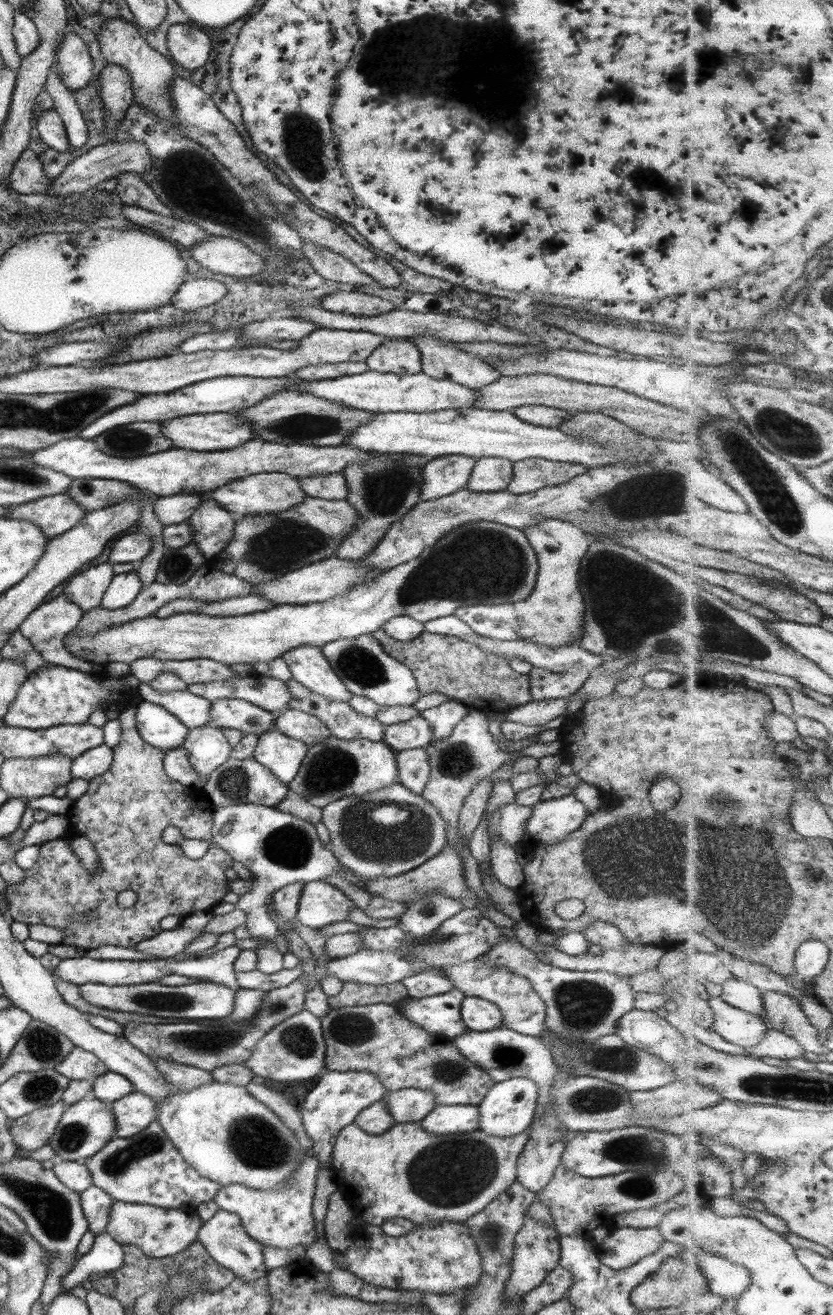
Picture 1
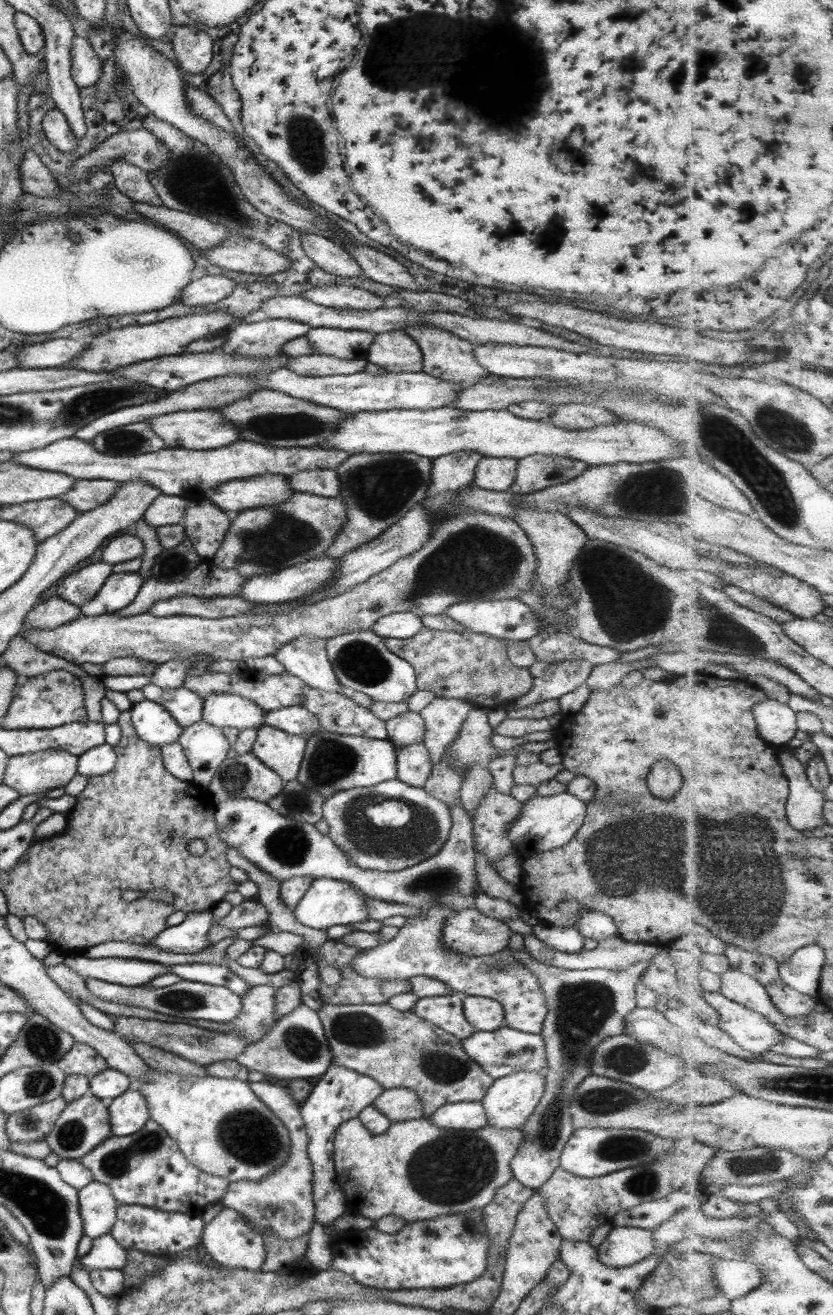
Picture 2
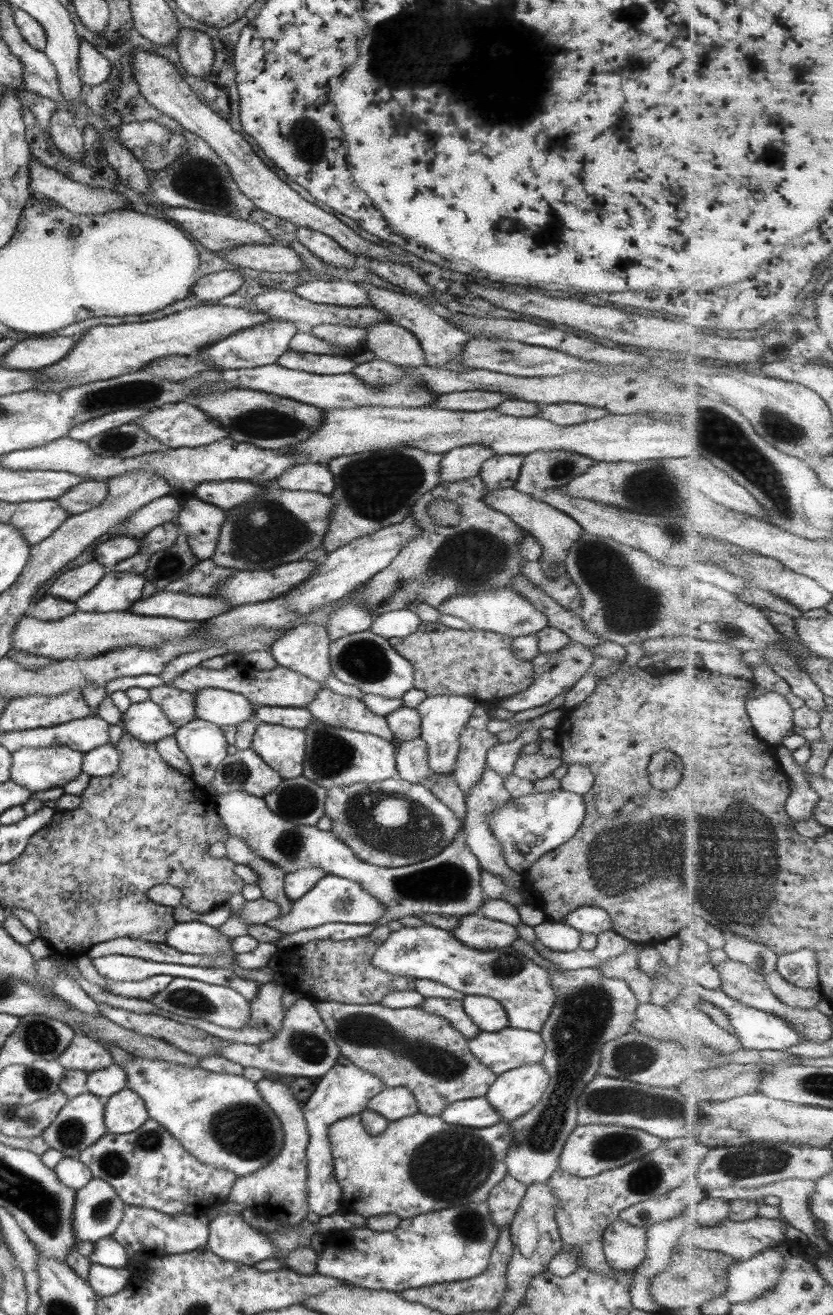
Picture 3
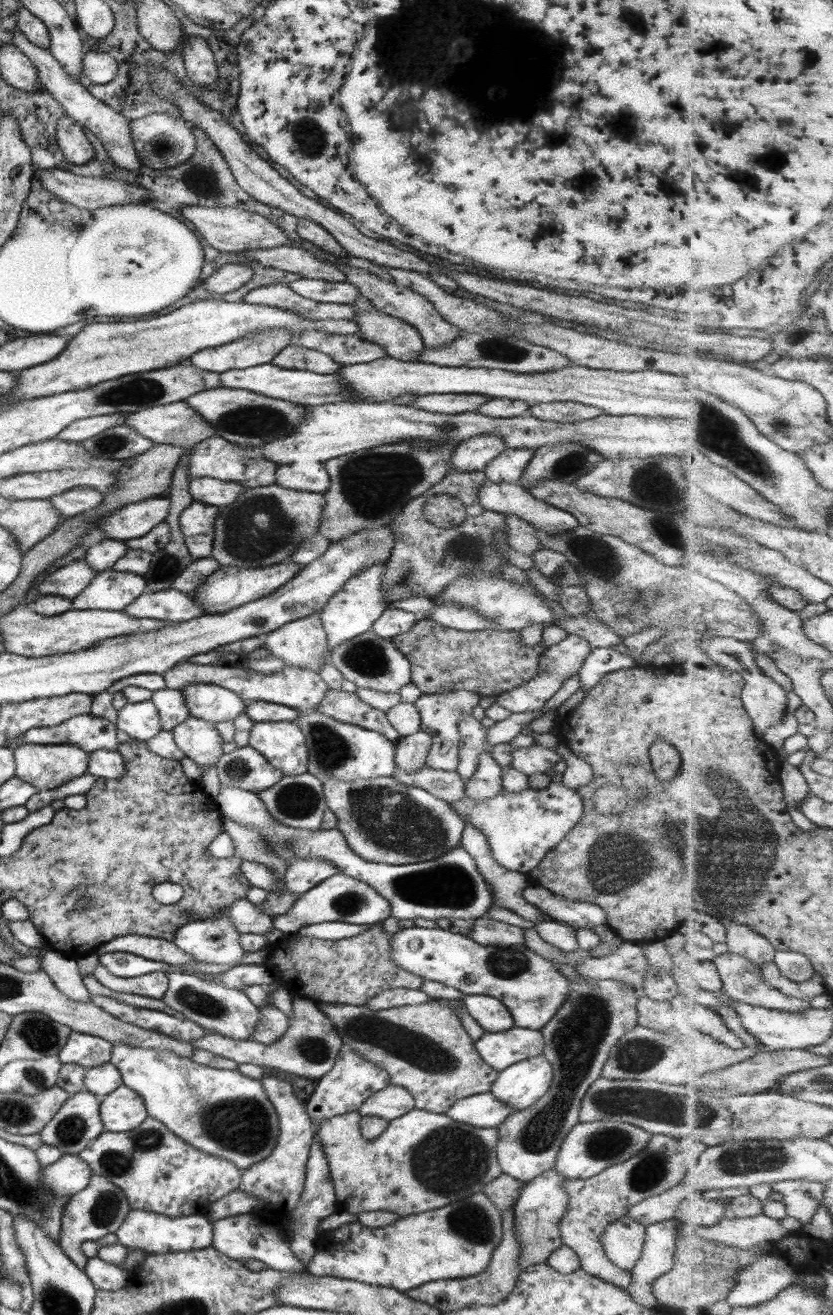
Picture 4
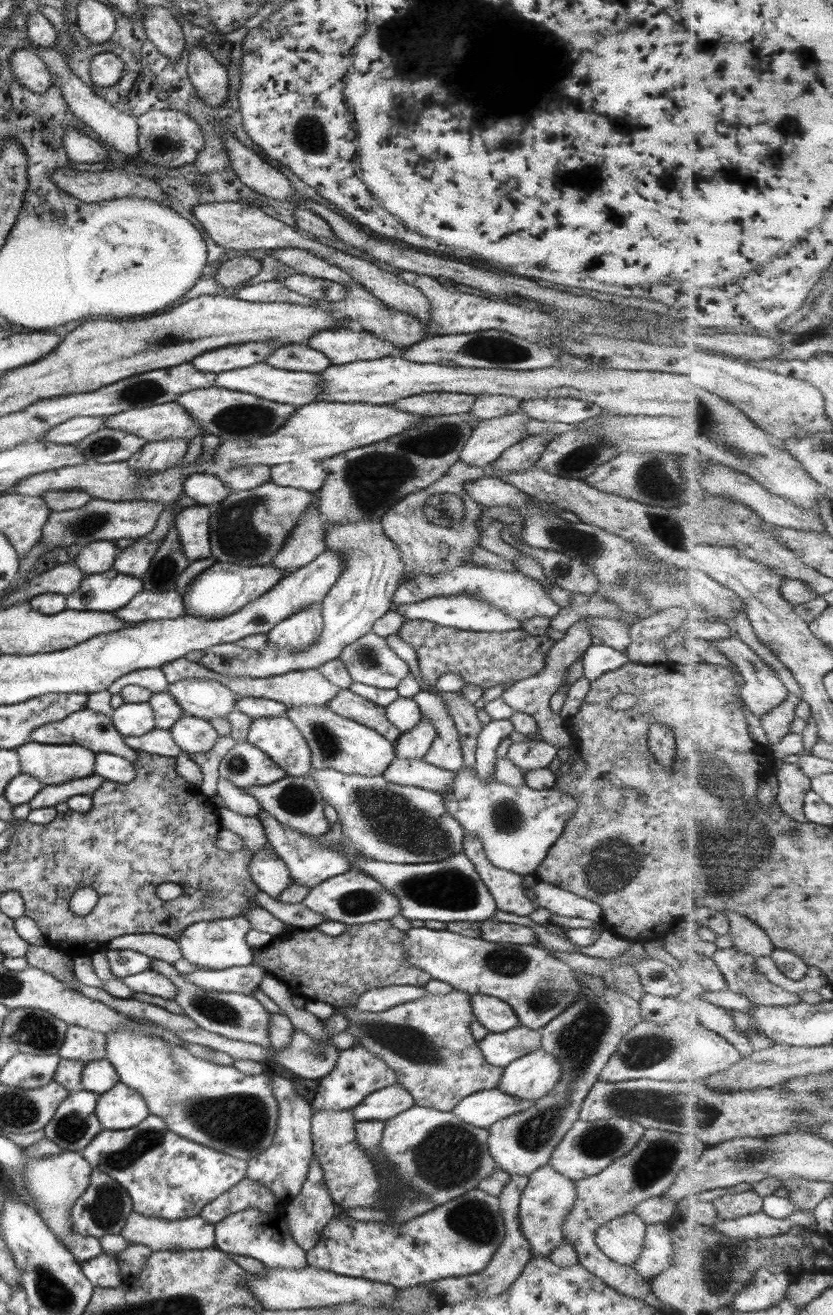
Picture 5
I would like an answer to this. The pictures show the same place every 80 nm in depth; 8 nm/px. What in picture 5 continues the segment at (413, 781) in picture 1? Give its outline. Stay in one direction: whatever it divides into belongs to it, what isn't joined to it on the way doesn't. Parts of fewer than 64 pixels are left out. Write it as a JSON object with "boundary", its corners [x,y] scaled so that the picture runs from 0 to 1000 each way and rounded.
{"boundary":[[[505,543],[503,549],[491,557],[480,557],[472,564],[473,576],[507,577],[521,560],[519,551]]]}

